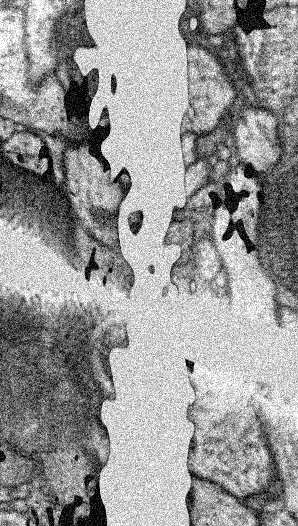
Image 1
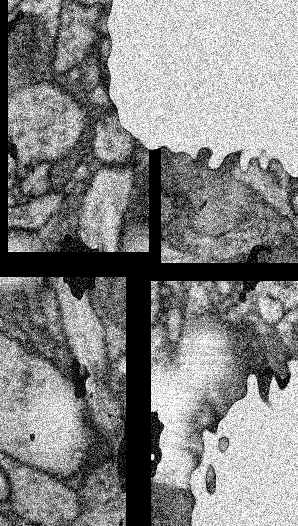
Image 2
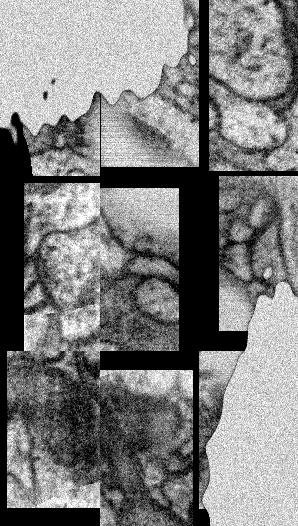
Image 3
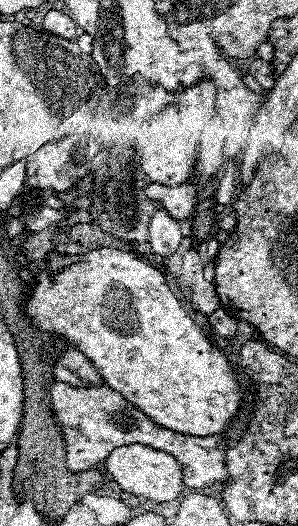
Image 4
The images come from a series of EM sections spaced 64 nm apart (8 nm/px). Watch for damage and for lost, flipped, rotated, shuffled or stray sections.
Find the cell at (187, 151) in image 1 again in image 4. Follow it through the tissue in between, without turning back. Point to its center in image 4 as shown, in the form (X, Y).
(180, 202)

